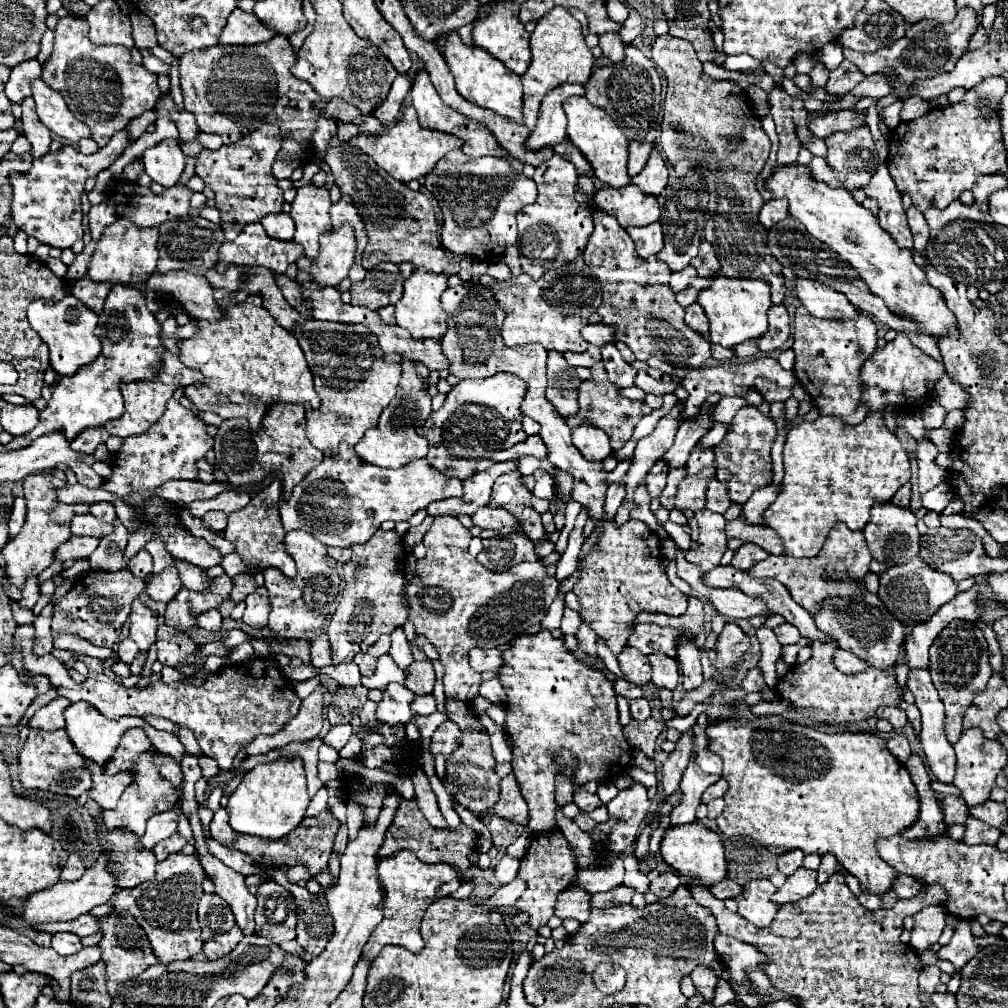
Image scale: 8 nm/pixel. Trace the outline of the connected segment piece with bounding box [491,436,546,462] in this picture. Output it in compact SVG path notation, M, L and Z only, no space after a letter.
M528 436L524 442L516 444L512 448L493 452L491 459L497 462L504 462L520 456L534 456L538 460L544 460L546 458L546 446L544 446L542 438Z

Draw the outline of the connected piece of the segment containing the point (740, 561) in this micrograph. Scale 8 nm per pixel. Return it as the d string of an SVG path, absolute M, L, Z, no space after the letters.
M744 544L740 550L736 550L736 554L734 554L734 560L732 560L732 564L736 566L736 568L740 568L740 566L754 566L758 560L762 560L762 558L766 558L768 554L766 554L766 550L762 550L760 546L754 546L754 544Z

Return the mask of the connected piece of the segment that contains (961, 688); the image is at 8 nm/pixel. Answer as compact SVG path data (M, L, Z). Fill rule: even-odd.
M954 620L950 622L930 646L930 666L932 682L944 702L946 710L946 738L954 744L962 734L962 716L974 696L986 688L986 682L992 676L992 668L988 662L988 642L972 622Z

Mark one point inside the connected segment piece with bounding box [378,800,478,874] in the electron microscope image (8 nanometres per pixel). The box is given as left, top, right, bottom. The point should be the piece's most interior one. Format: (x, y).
(410, 829)

